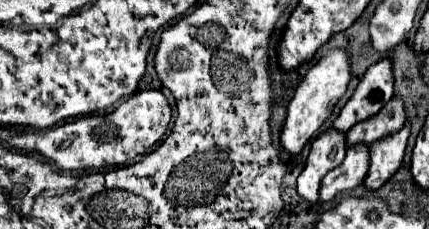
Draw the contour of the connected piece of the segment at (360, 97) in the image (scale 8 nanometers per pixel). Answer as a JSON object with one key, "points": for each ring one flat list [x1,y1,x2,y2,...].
{"points":[[381,60,365,72,353,96,349,98,349,102,343,106,337,120,333,122,333,128,339,132,351,130,351,126,355,126,357,122,377,114,391,98,393,98,391,62]]}

